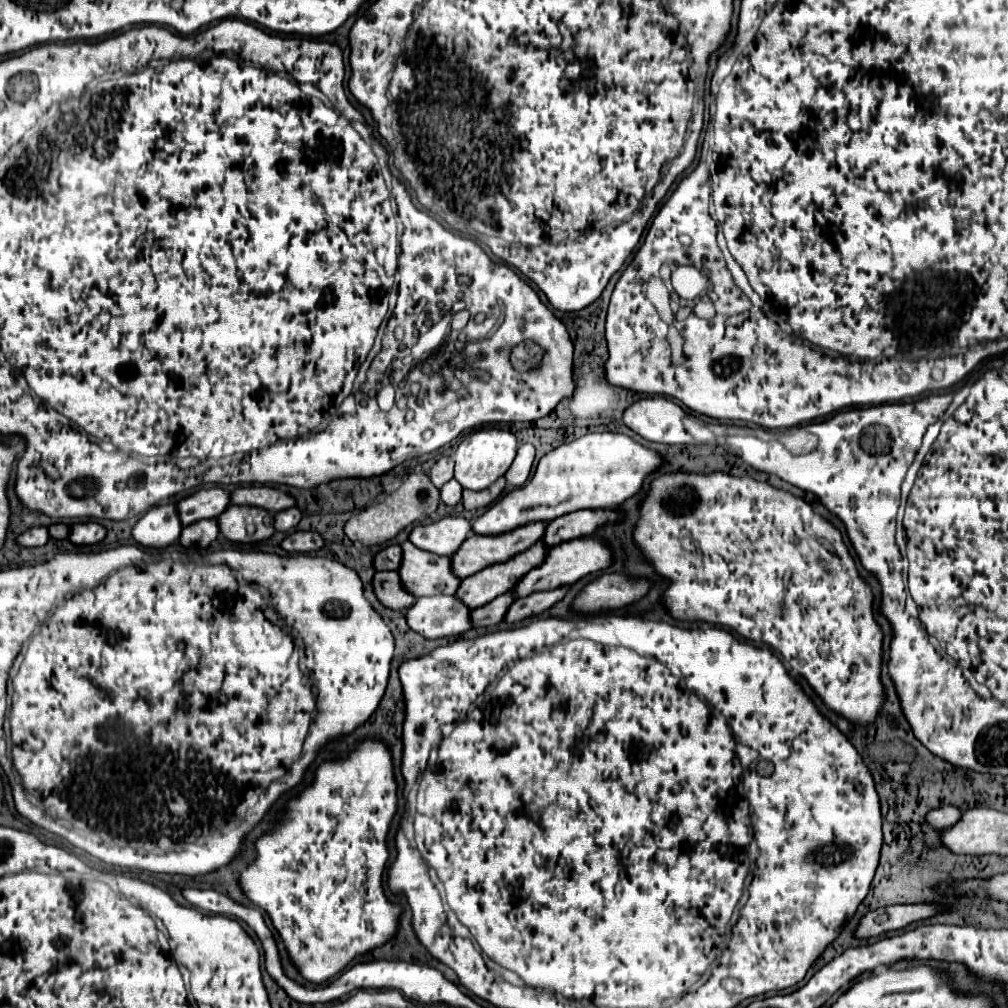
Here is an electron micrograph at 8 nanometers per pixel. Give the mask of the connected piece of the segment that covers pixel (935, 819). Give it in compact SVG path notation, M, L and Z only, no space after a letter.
M940 807L928 813L928 823L930 825L954 825L958 823L958 817L962 817L962 811L958 807Z

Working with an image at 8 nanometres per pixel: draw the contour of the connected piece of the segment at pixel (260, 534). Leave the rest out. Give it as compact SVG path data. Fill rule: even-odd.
M230 505L218 517L220 531L226 539L238 543L256 543L274 535L274 513L262 507Z

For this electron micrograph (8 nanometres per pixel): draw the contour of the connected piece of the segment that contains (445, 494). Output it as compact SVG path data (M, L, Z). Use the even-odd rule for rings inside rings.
M456 479L448 481L442 489L440 489L440 497L446 505L456 505L460 499L462 499L462 487Z

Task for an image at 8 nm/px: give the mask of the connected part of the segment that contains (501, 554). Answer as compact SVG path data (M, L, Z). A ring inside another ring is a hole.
M528 523L502 535L476 535L472 533L462 547L452 555L454 573L458 577L470 577L488 565L506 561L516 553L526 551L542 539L548 523Z

